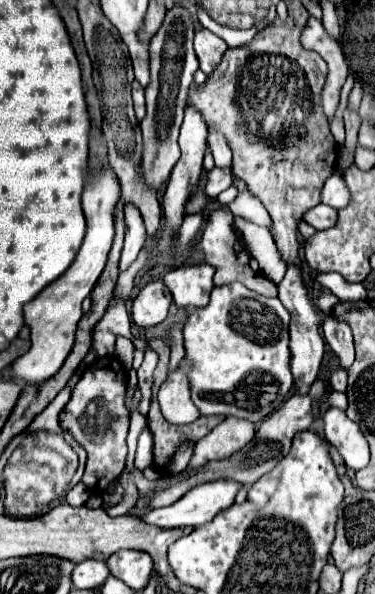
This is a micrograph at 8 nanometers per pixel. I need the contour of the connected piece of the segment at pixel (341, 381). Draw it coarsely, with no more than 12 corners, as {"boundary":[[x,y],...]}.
{"boundary":[[333,370],[329,384],[333,390],[345,392],[347,372]]}

